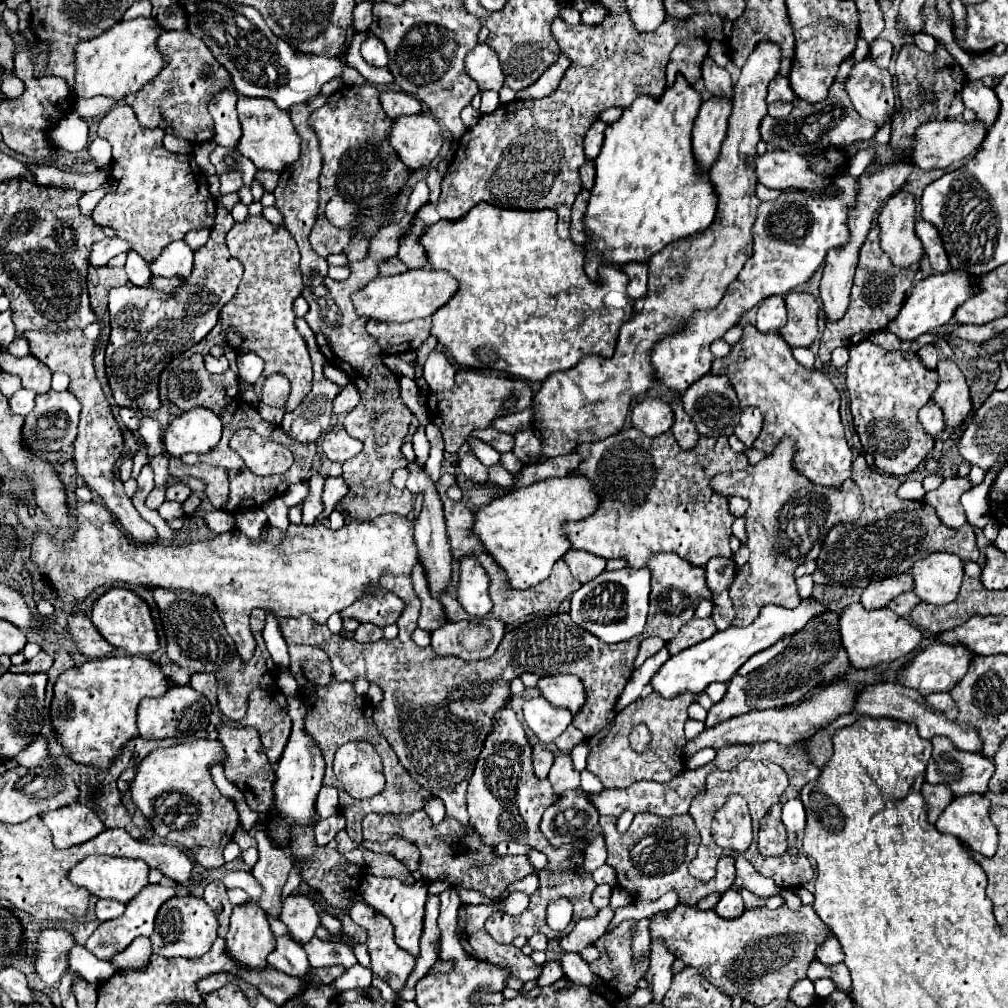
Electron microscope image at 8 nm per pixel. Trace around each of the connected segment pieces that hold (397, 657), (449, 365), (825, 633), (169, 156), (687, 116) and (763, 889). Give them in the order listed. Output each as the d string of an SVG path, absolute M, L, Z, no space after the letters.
M383 574L381 576L381 586L387 586L393 590L397 596L401 596L407 602L407 608L397 620L399 626L399 636L395 640L379 640L371 644L361 644L357 640L345 640L339 634L331 634L327 626L317 624L315 620L309 620L309 616L299 616L299 618L281 618L279 628L283 632L283 638L287 644L309 644L325 650L331 658L333 664L333 676L335 680L357 680L361 676L367 676L369 682L377 684L385 694L381 700L381 706L375 708L373 720L379 728L379 732L387 738L391 748L397 752L401 766L429 792L437 798L443 800L447 812L445 818L455 818L461 822L461 826L467 830L469 828L469 816L465 808L465 794L467 794L467 784L473 776L473 768L477 764L479 752L485 744L485 738L493 730L493 718L495 714L509 702L511 690L509 684L513 678L519 678L525 672L533 672L539 676L551 676L551 674L577 674L585 686L587 692L587 702L577 714L577 728L585 734L585 738L591 738L591 734L597 734L609 720L615 716L615 702L619 694L623 692L625 684L629 682L633 674L633 662L639 652L639 644L643 636L617 642L617 644L605 644L597 640L597 636L585 632L583 628L577 628L573 624L571 616L565 614L551 614L543 618L529 620L505 634L505 640L501 640L495 656L489 660L479 660L479 662L467 662L457 656L437 656L433 648L419 648L413 640L411 634L417 628L417 616L419 616L419 598L413 590L413 580L411 576L393 576L393 574Z
M433 350L423 366L423 374L425 374L425 380L427 380L431 392L445 392L445 390L453 388L455 372L457 370L455 370L453 362L441 350Z
M827 612L825 616L817 616L817 620L811 620L797 636L791 638L791 642L781 650L773 660L769 660L765 666L757 668L755 672L747 676L733 676L729 682L729 690L725 698L715 704L705 720L707 728L713 728L715 724L729 720L733 716L741 716L751 710L763 710L773 706L785 706L795 704L801 698L805 698L815 686L821 682L839 678L851 670L849 656L841 644L841 632L839 632L839 614Z
M127 104L113 106L105 118L99 122L97 136L105 138L113 148L113 160L111 160L111 192L97 204L93 210L93 220L99 226L109 226L115 230L119 238L125 238L133 244L133 250L143 256L147 264L155 262L155 258L163 252L163 248L175 240L183 240L189 230L201 228L201 226L213 226L215 222L215 198L209 194L207 176L201 172L201 168L195 164L195 158L191 154L173 154L163 148L163 134L161 128L149 130L141 128L137 124L137 118L133 116L133 110Z
M677 76L675 84L665 88L665 92L659 98L639 96L625 110L625 114L607 128L601 156L595 160L597 176L585 214L585 220L597 218L599 222L603 222L603 226L611 222L611 232L619 232L619 238L609 250L605 250L601 260L613 264L647 262L667 244L703 232L713 222L717 208L715 186L711 184L707 174L699 174L691 146L691 128L701 102L701 92L695 90L683 76Z
M737 856L735 858L735 888L741 890L749 890L753 892L755 896L763 896L763 898L769 898L769 896L777 896L781 888L777 888L773 884L773 880L767 880L763 874L759 874L751 862L747 862L743 856Z

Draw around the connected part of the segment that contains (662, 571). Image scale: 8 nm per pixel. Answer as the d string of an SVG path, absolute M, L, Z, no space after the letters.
M669 552L653 554L647 568L651 570L651 608L643 636L659 636L663 640L671 640L679 628L693 618L699 600L709 598L709 592L705 590L705 568L697 568Z

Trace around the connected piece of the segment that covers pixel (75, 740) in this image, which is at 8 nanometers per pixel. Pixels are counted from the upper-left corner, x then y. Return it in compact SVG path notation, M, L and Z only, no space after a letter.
M97 658L59 674L51 700L51 726L65 756L77 764L107 770L137 734L137 706L143 698L159 698L167 692L169 680L147 658Z

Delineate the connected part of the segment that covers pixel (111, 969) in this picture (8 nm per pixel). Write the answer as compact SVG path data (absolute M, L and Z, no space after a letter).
M75 944L69 950L69 968L73 972L79 972L85 980L89 980L93 984L103 984L105 980L109 980L117 972L117 968L111 962L103 962L103 960L95 958L81 944Z

